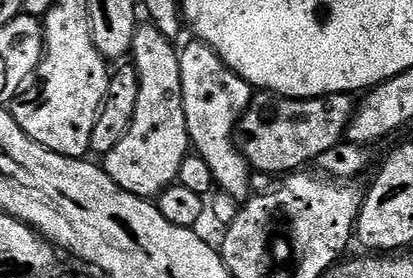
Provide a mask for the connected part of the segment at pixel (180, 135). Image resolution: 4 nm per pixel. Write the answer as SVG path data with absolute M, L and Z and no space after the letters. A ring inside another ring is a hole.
M151 23L139 26L130 54L138 79L138 107L130 131L122 135L122 143L114 151L103 154L102 167L122 191L149 199L159 198L180 180L182 163L190 155L186 111L182 103L182 71L180 55L173 38L162 35Z

